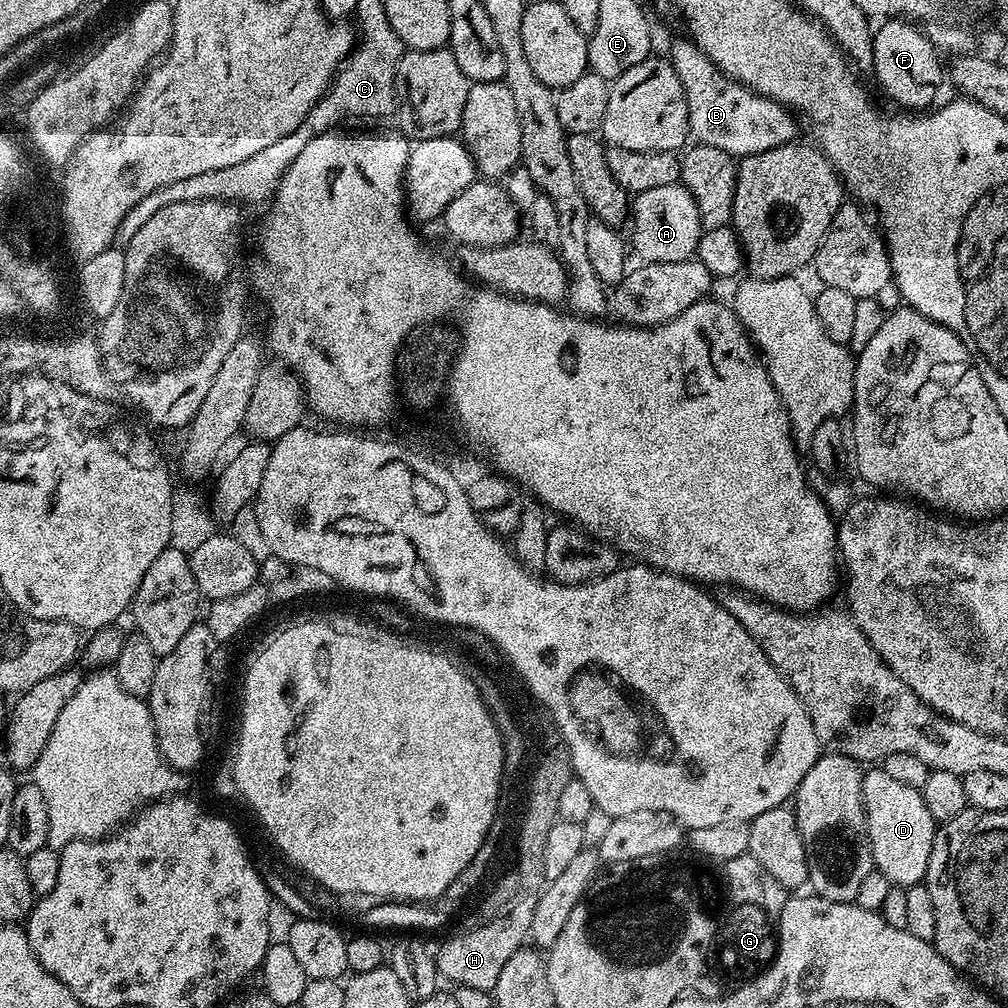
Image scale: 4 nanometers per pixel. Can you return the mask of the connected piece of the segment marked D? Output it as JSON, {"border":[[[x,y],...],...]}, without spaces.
{"border":[[[882,766],[869,768],[872,769],[864,772],[862,798],[875,871],[886,874],[893,886],[921,883],[928,875],[930,850],[938,822],[930,810],[926,810],[921,789],[902,786],[902,782],[890,778]]]}

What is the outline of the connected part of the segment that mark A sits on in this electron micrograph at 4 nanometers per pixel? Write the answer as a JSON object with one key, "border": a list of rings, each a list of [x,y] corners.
{"border":[[[677,182],[670,186],[657,186],[654,190],[642,190],[635,193],[630,200],[630,225],[632,224],[632,240],[630,236],[630,248],[633,253],[637,252],[641,257],[641,261],[649,264],[657,264],[658,262],[682,262],[683,260],[690,260],[696,256],[696,248],[699,245],[699,238],[702,233],[700,226],[700,215],[698,214],[698,206],[694,202],[694,198],[690,194],[690,190],[684,187],[683,183]]]}

